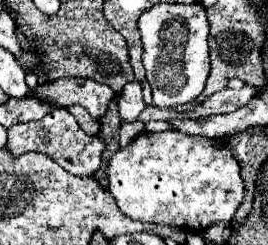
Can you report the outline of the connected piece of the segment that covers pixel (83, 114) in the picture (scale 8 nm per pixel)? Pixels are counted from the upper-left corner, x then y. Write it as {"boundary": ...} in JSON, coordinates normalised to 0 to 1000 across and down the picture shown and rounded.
{"boundary":[[[276,429],[250,441],[250,449],[284,482],[284,498],[299,506],[299,522],[306,522],[321,547],[366,547],[366,539],[373,539],[366,490],[343,482],[310,437]]]}

